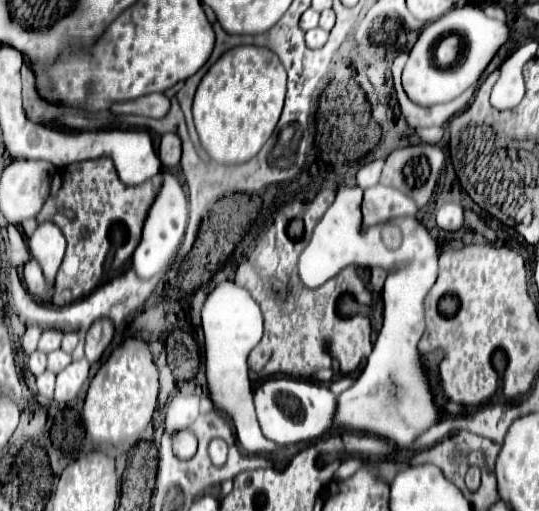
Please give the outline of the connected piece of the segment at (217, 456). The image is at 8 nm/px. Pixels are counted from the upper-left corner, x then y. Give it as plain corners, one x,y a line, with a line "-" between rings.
221,439
211,441
211,445
209,445
209,457
211,457
211,461
213,461
215,467
223,467
225,461
227,461
227,443
221,441

